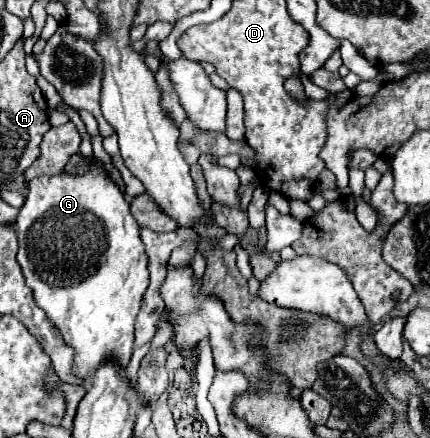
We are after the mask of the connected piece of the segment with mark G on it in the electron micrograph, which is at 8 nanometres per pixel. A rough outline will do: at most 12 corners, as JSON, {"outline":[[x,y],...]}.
{"outline":[[98,158],[30,180],[18,262],[88,378],[150,282]]}

